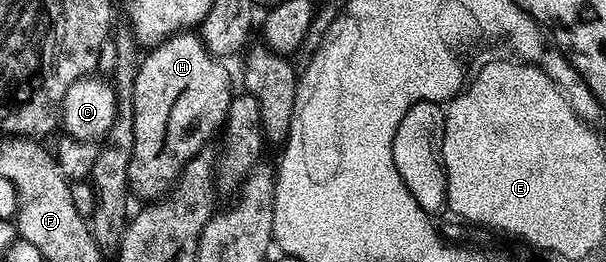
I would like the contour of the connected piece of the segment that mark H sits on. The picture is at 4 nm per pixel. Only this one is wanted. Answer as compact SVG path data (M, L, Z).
M191 29L169 36L146 52L133 92L133 149L132 161L128 166L130 190L147 199L143 201L160 198L178 179L183 166L212 142L211 134L226 124L233 90L230 73L219 63L222 62L211 54L202 38Z

